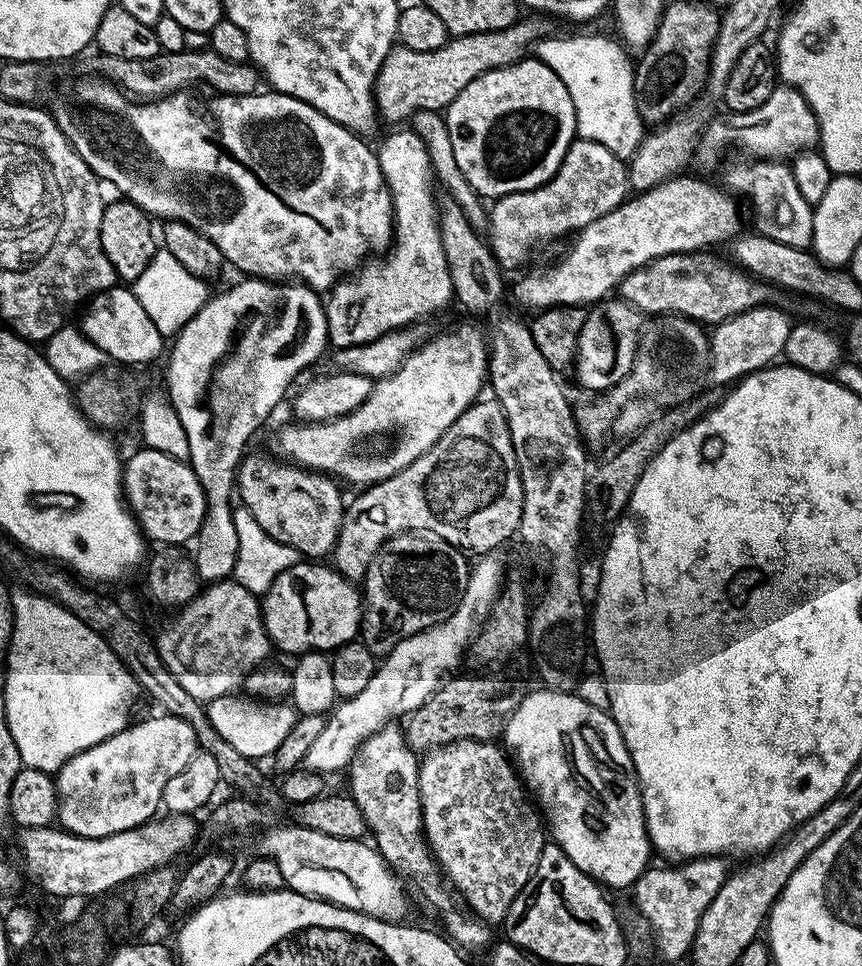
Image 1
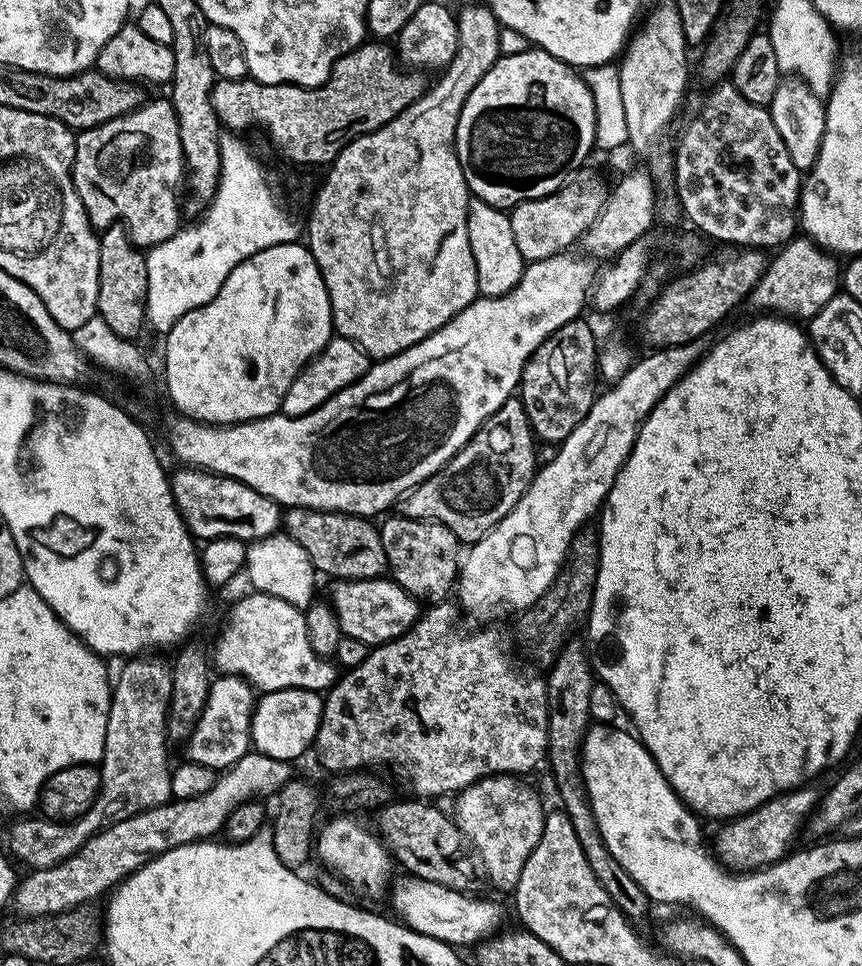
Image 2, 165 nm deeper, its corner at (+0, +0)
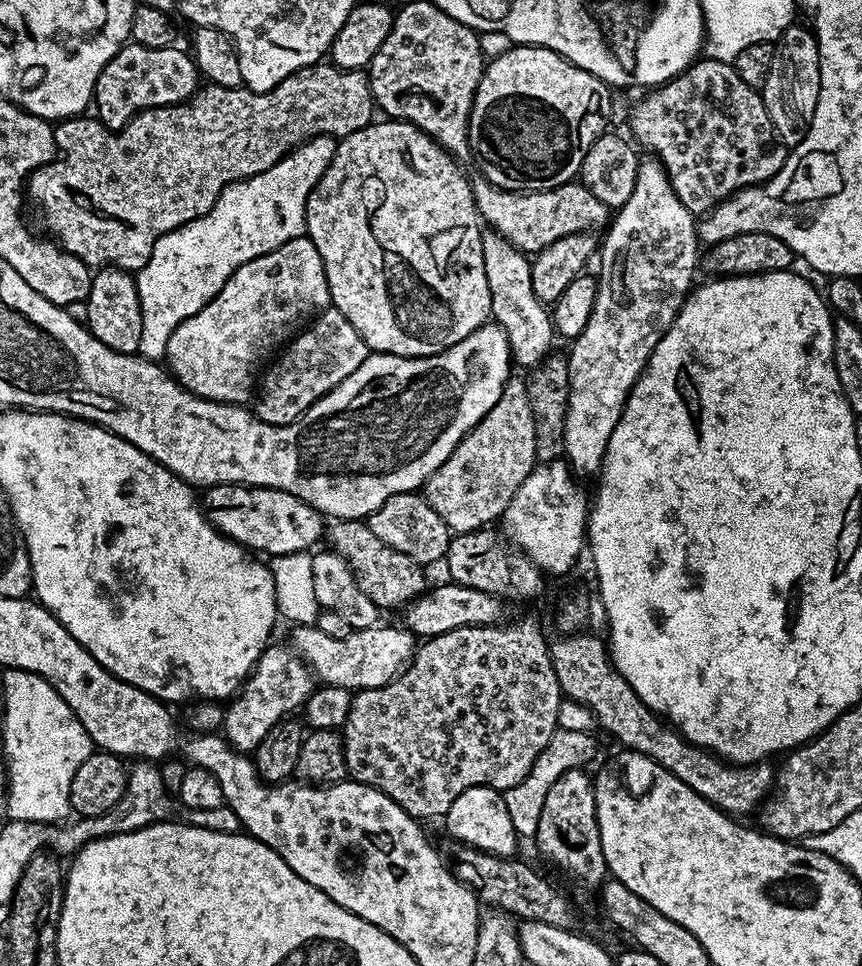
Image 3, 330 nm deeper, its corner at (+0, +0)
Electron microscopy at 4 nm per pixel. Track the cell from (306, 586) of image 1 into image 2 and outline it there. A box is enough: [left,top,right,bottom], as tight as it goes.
[330,578,422,646]

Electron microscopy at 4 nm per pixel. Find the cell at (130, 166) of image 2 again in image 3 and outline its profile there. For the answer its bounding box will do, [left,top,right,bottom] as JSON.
[26,62,374,274]

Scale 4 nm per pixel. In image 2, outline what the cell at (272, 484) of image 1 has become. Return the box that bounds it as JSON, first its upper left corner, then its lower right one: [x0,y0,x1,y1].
[282,508,388,580]

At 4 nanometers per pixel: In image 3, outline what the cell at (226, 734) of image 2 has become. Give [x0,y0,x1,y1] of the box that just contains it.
[223,643,314,754]

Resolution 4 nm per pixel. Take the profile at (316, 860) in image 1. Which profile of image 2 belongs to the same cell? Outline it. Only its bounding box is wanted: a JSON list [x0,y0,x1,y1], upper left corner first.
[391,874,501,946]

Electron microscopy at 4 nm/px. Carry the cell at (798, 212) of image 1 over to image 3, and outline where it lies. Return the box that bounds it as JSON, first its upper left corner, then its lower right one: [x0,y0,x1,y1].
[630,58,786,214]

